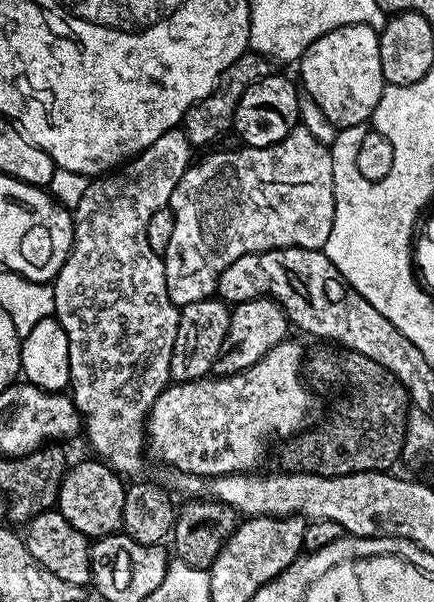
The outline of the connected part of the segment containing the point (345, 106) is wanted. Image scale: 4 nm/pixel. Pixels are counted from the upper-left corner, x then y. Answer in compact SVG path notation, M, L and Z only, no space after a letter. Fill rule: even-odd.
M347 24L314 41L298 61L299 83L337 129L369 123L386 87L382 78L380 34L368 24Z

